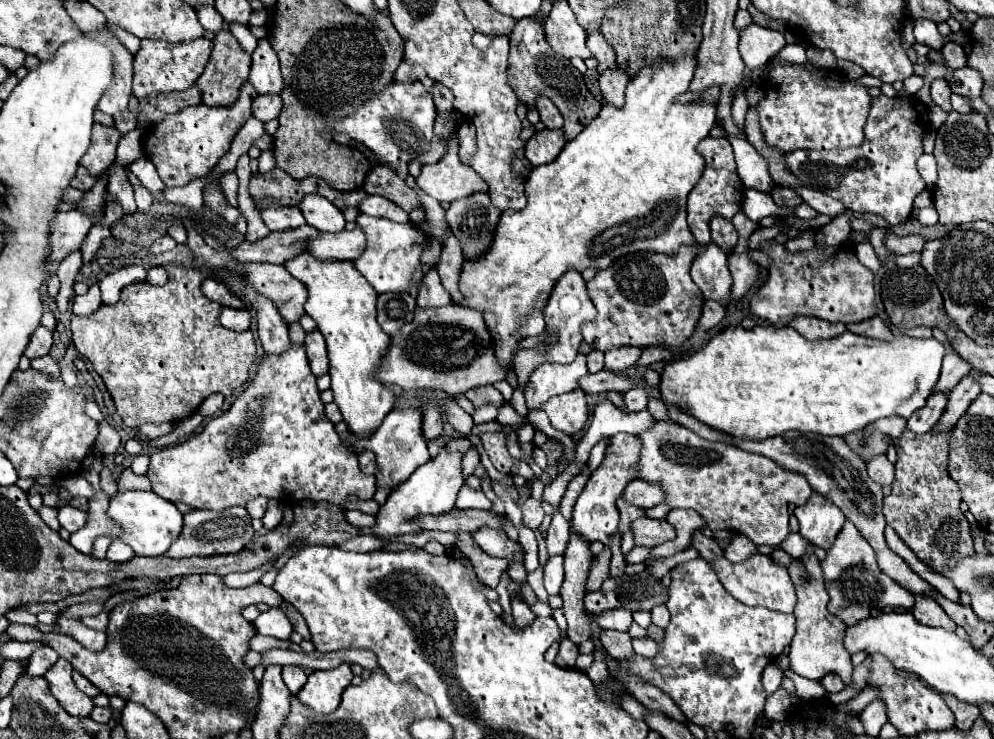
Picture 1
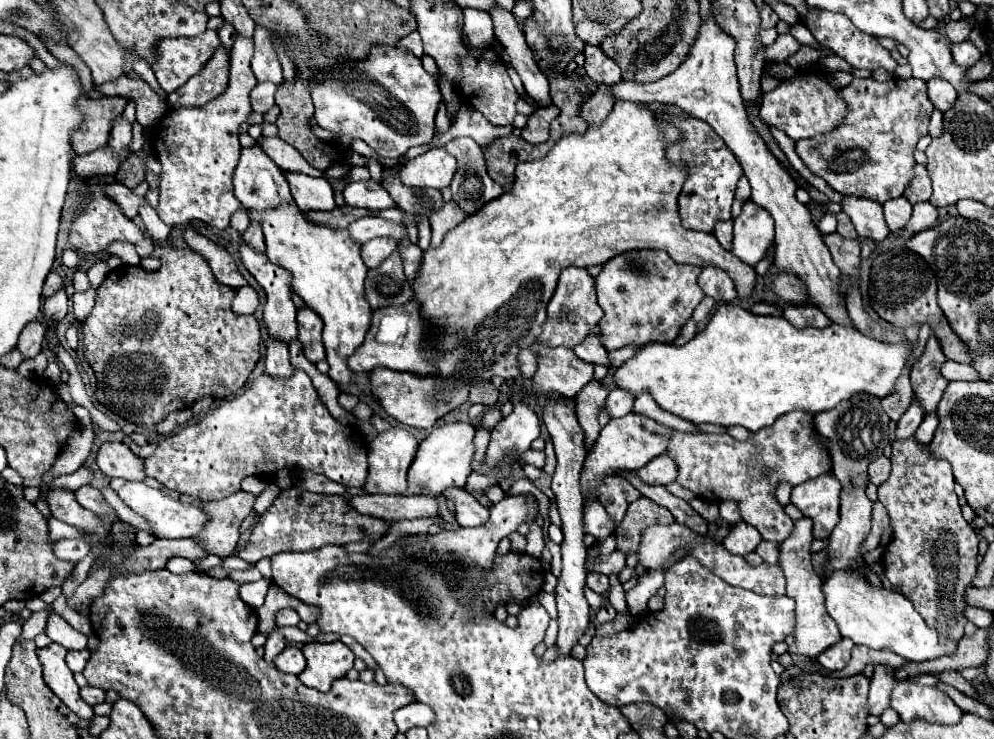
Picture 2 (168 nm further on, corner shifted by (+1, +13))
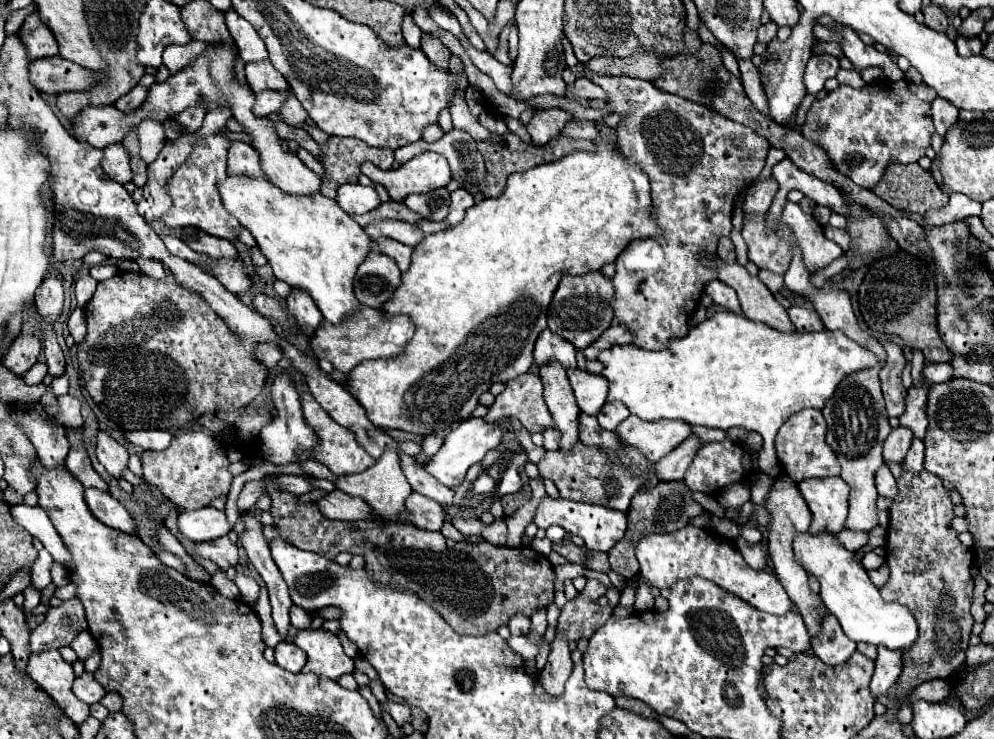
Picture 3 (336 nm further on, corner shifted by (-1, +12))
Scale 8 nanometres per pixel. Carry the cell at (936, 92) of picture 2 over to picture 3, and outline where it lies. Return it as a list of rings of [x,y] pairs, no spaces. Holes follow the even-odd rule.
[[[935,98],[931,104],[931,118],[935,124],[935,132],[945,138],[945,132],[957,122],[959,110],[953,110],[953,106],[945,102],[945,98]]]

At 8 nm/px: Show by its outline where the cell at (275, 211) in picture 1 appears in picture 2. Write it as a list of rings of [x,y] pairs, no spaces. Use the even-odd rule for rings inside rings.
[[[259,145],[249,147],[249,149],[241,149],[241,159],[235,169],[233,185],[235,185],[235,197],[241,201],[241,205],[245,209],[269,211],[269,209],[279,207],[281,203],[293,203],[289,183],[287,183],[283,171],[263,153],[263,149]]]

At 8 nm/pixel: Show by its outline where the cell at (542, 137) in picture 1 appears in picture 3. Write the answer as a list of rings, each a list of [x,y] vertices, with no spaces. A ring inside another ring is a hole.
[[[561,108],[539,110],[533,114],[531,122],[527,124],[527,132],[537,146],[543,146],[549,140],[553,140],[569,120],[573,120],[573,116]]]

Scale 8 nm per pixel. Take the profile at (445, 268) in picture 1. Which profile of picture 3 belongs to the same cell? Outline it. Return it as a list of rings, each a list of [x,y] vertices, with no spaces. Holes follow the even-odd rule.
[[[457,188],[455,192],[451,192],[451,208],[449,208],[449,216],[447,216],[449,228],[457,226],[461,222],[461,218],[465,216],[465,210],[471,208],[473,204],[475,204],[475,200],[465,188]]]

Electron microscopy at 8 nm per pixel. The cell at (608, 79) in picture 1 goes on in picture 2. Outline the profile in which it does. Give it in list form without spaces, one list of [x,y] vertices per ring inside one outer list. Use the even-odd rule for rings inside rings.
[[[599,85],[597,93],[591,95],[585,103],[583,103],[583,119],[589,123],[589,125],[599,125],[613,109],[613,95],[611,95],[611,87],[613,85]]]

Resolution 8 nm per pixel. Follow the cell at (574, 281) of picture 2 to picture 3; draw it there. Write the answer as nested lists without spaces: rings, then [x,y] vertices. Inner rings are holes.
[[[601,272],[595,274],[585,274],[585,276],[565,276],[561,278],[553,300],[549,304],[547,312],[547,322],[553,332],[569,340],[575,348],[585,350],[589,344],[593,344],[609,326],[613,320],[613,284],[607,276]]]

